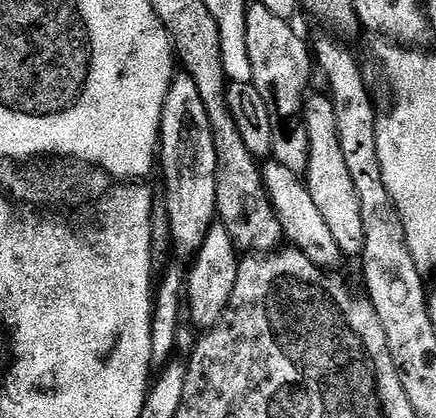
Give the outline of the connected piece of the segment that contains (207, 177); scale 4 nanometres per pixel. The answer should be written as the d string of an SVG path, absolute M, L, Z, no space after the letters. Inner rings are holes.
M177 75L173 78L173 85L169 89L169 94L165 100L163 115L161 116L161 140L159 142L159 169L165 172L165 213L169 216L169 233L173 236L173 245L177 248L177 253L181 257L196 258L209 235L209 230L213 228L218 220L217 216L217 160L215 159L215 139L211 135L211 119L207 119L207 107L203 107L203 99L199 99L199 90L190 77Z

